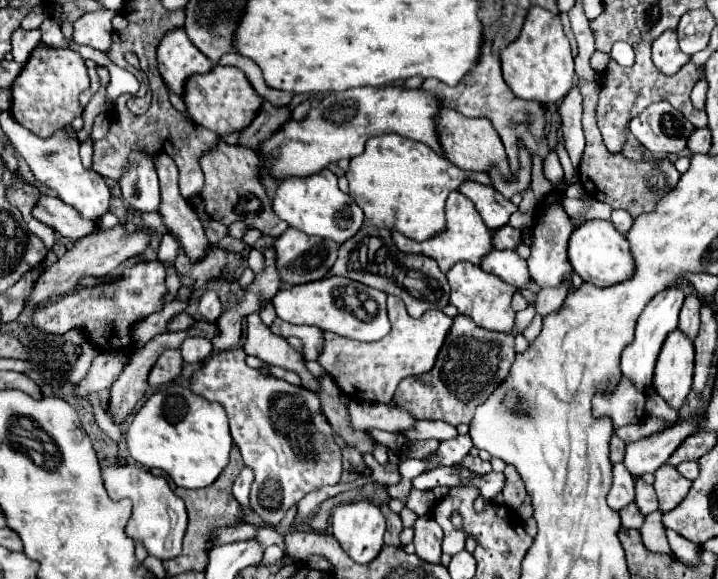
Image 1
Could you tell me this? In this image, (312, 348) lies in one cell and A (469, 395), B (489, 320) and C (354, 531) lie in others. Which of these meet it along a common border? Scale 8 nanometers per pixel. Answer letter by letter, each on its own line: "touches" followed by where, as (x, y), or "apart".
A: apart
B: apart
C: apart

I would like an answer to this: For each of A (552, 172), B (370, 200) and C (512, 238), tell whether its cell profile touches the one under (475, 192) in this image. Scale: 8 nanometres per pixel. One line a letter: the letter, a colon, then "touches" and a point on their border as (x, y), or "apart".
A: apart
B: touches (475, 180)
C: touches (499, 227)

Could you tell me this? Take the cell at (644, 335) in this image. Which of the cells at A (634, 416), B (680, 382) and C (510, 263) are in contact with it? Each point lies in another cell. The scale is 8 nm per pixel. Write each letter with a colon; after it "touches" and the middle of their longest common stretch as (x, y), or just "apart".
A: touches (633, 384)
B: touches (658, 356)
C: apart

